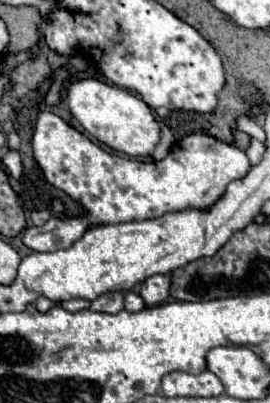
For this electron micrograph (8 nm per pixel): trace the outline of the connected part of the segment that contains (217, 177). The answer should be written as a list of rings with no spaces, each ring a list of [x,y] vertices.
[[[39,112],[37,116],[33,156],[47,182],[63,190],[83,208],[79,216],[51,216],[43,226],[27,228],[23,242],[35,252],[69,248],[95,224],[121,224],[159,218],[185,208],[209,208],[225,192],[225,186],[231,180],[243,178],[251,166],[241,148],[219,144],[219,140],[207,138],[207,134],[191,134],[175,142],[167,158],[159,162],[123,158],[93,144],[53,112]]]

